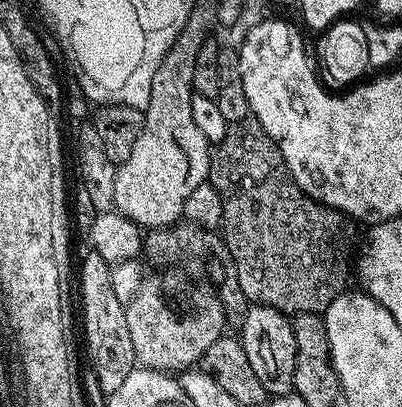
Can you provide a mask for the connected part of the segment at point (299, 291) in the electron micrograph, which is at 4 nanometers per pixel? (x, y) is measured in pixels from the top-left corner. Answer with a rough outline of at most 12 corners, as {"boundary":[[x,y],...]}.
{"boundary":[[259,120],[208,183],[251,305],[322,314],[355,221],[303,194]]}

